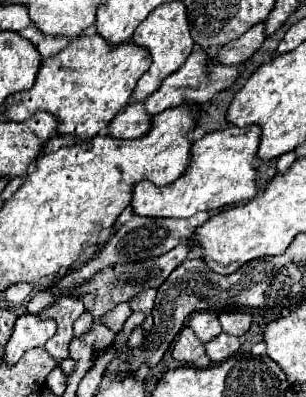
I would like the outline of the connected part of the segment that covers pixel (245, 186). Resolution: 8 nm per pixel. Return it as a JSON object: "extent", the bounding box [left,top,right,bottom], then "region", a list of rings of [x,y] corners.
{"extent":[131,126,261,218],"region":[[[229,126],[211,132],[193,144],[193,160],[187,172],[169,186],[155,186],[153,182],[137,182],[133,188],[131,206],[139,216],[189,218],[201,210],[217,210],[231,204],[247,202],[257,196],[257,152],[261,142],[261,126]]]}

